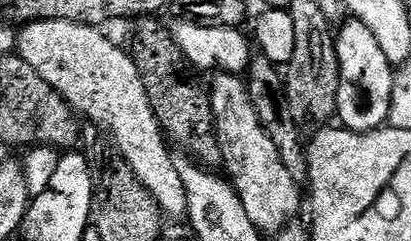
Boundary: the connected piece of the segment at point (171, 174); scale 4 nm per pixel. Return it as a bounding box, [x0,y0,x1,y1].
[16,19,188,218]

